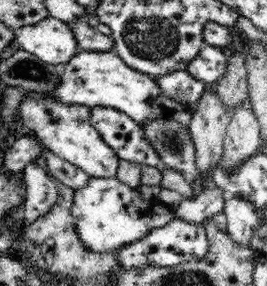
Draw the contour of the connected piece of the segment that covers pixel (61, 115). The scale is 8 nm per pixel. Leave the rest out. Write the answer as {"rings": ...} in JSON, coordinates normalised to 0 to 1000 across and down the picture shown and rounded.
{"rings":[[[109,325],[79,346],[67,385],[79,427],[157,500],[172,535],[266,566],[333,612],[333,622],[434,619],[449,556],[345,441],[333,420],[341,381],[330,371],[288,360],[251,367],[206,339],[169,339],[161,325]]]}

